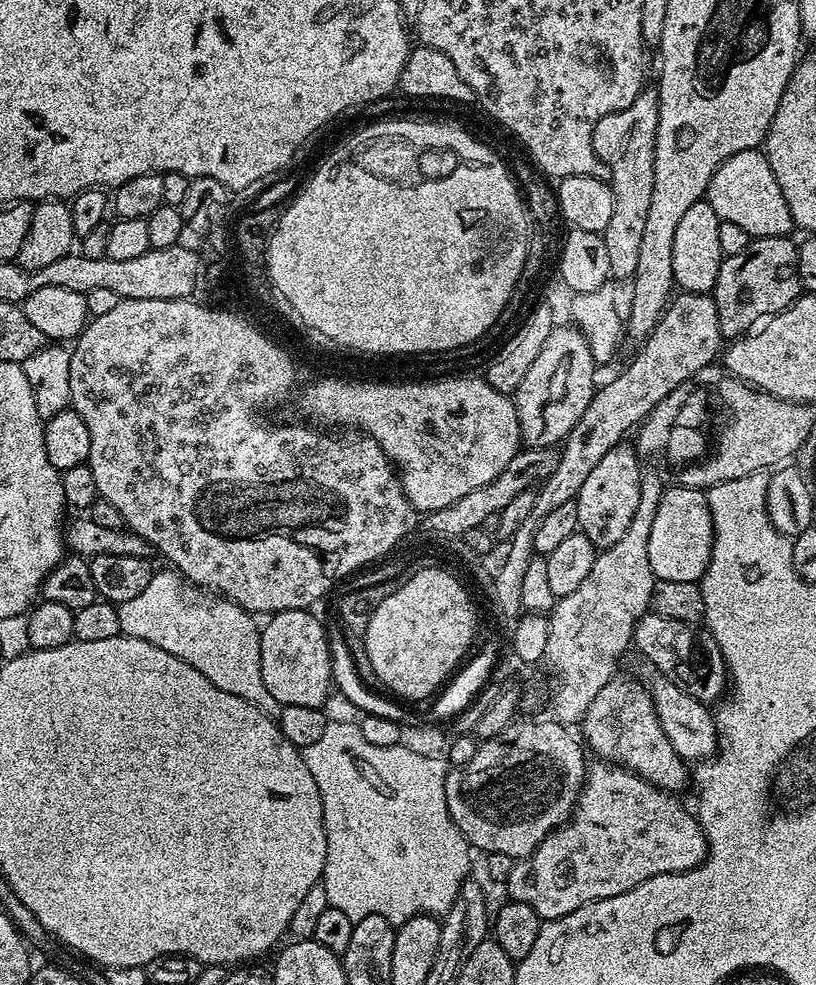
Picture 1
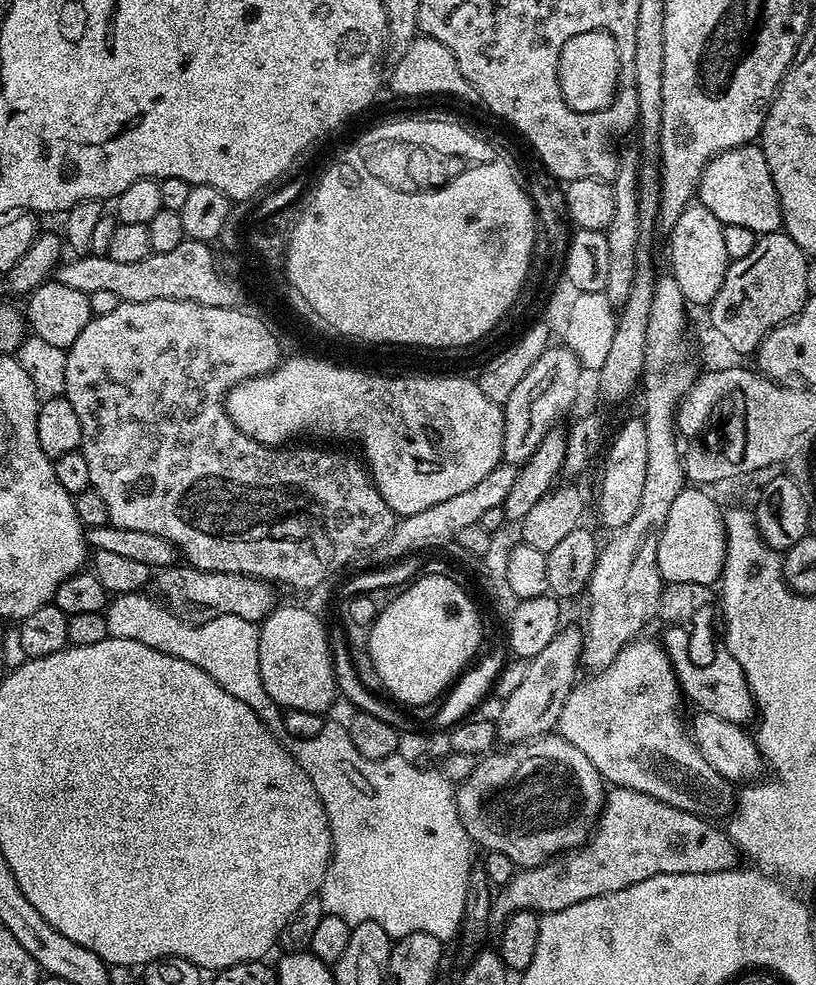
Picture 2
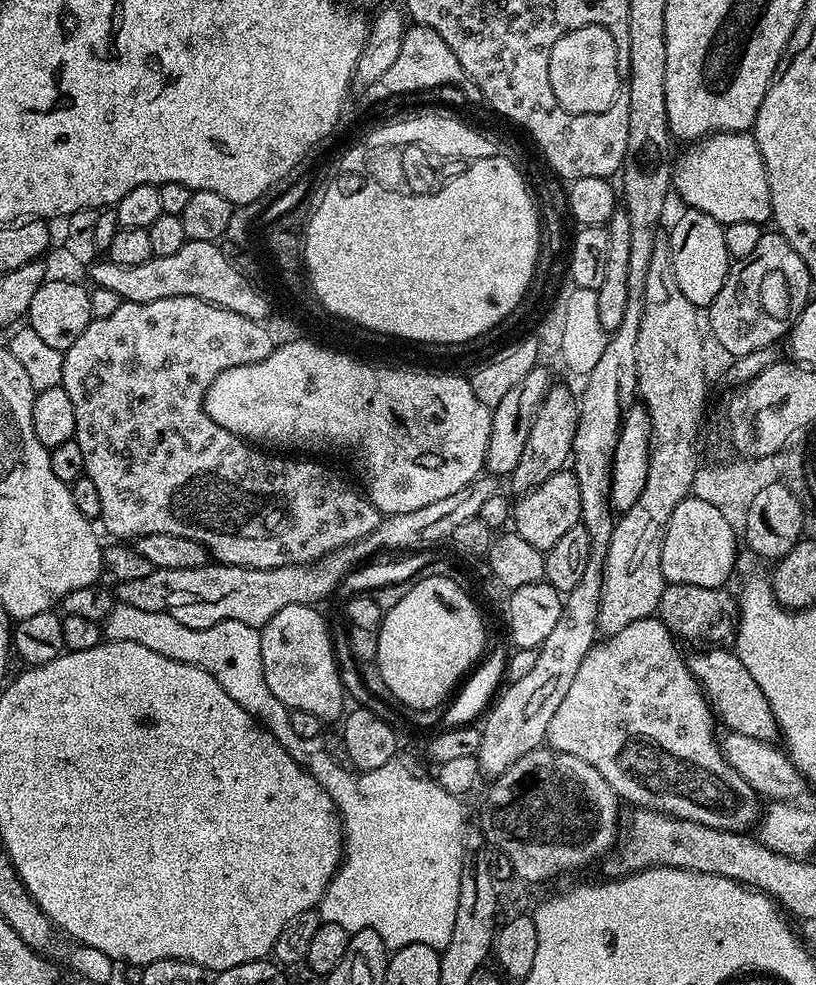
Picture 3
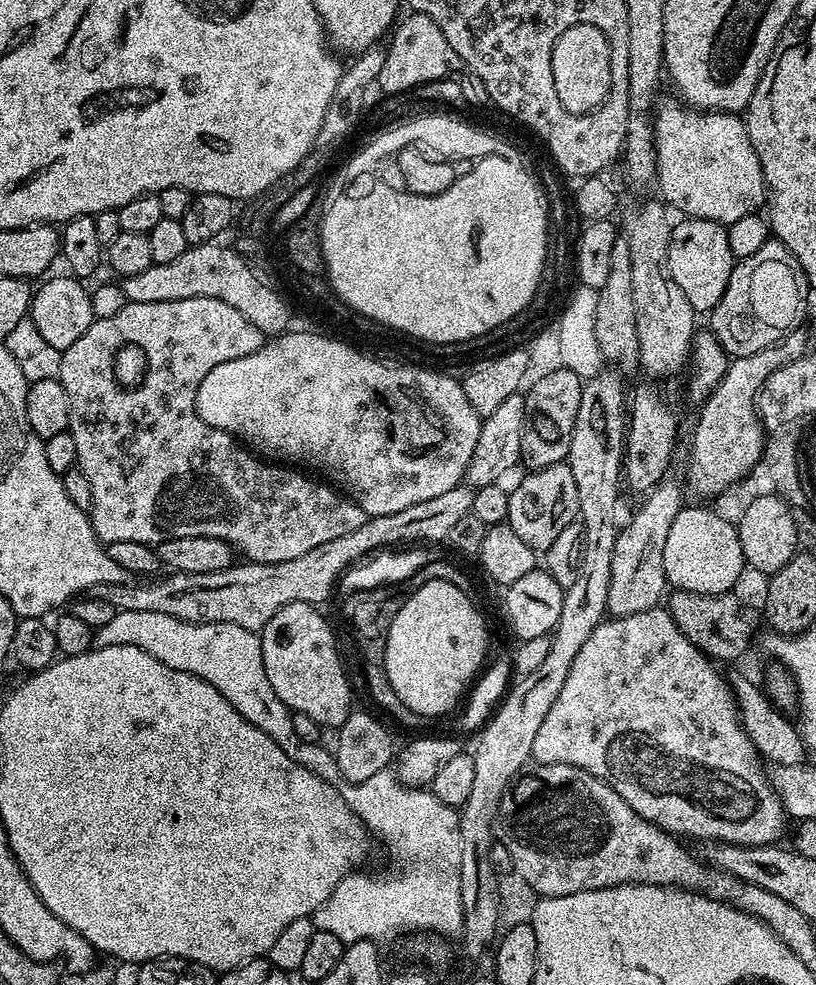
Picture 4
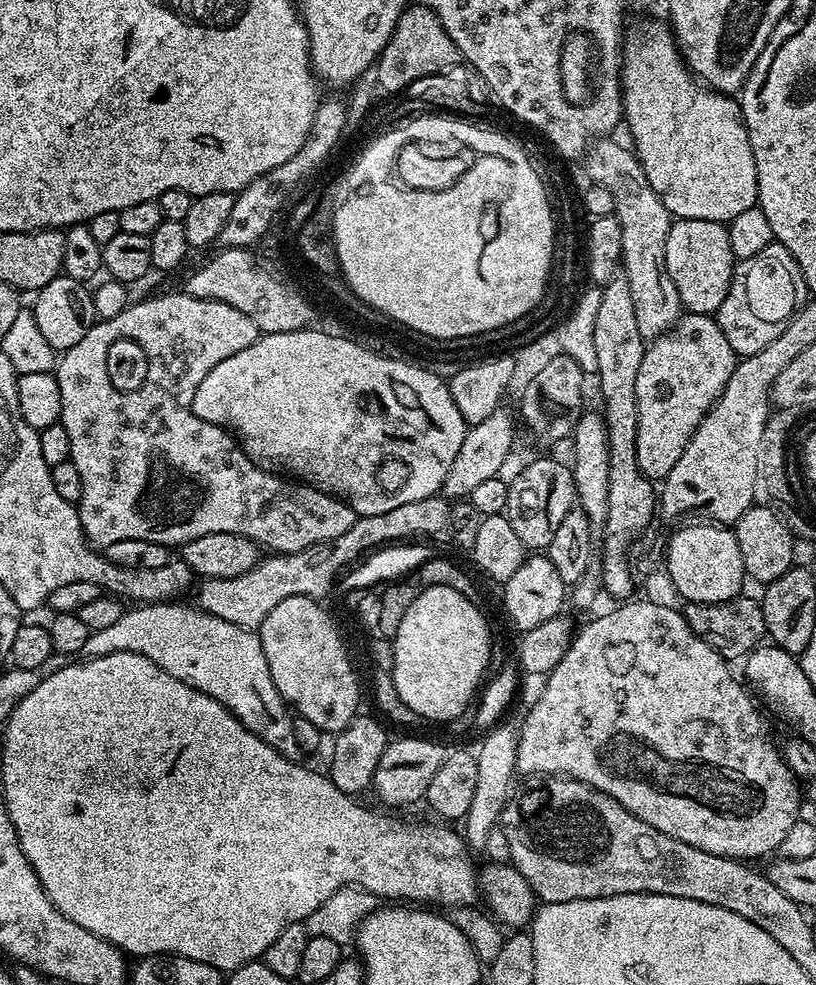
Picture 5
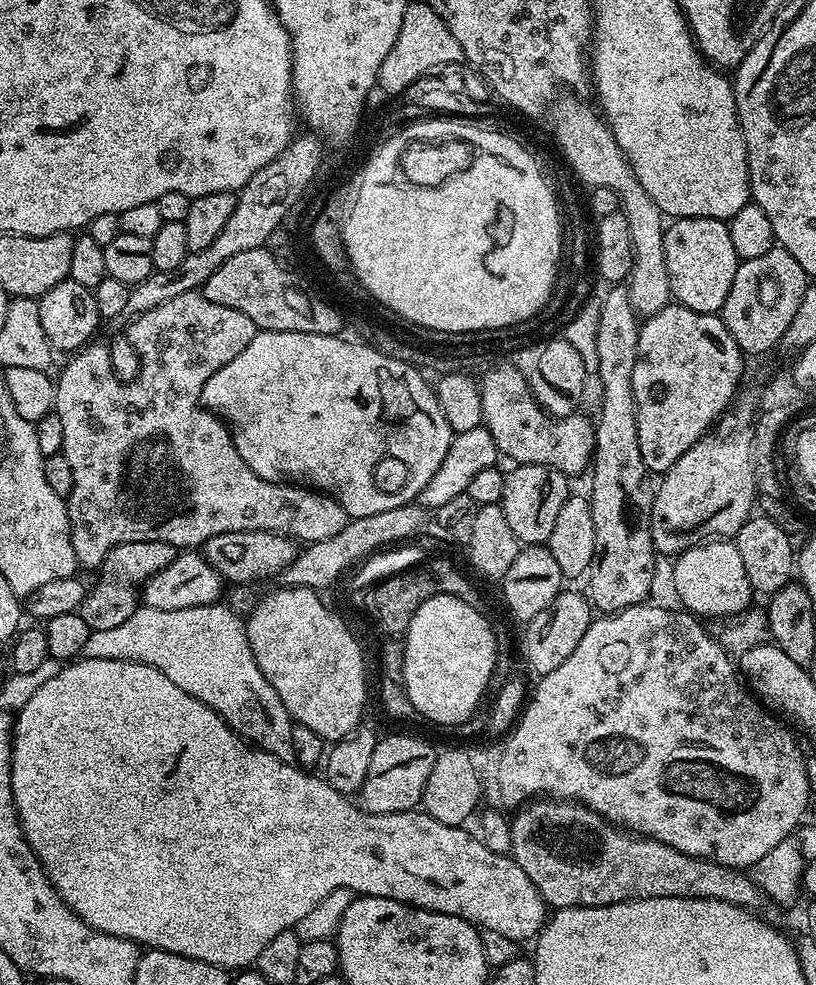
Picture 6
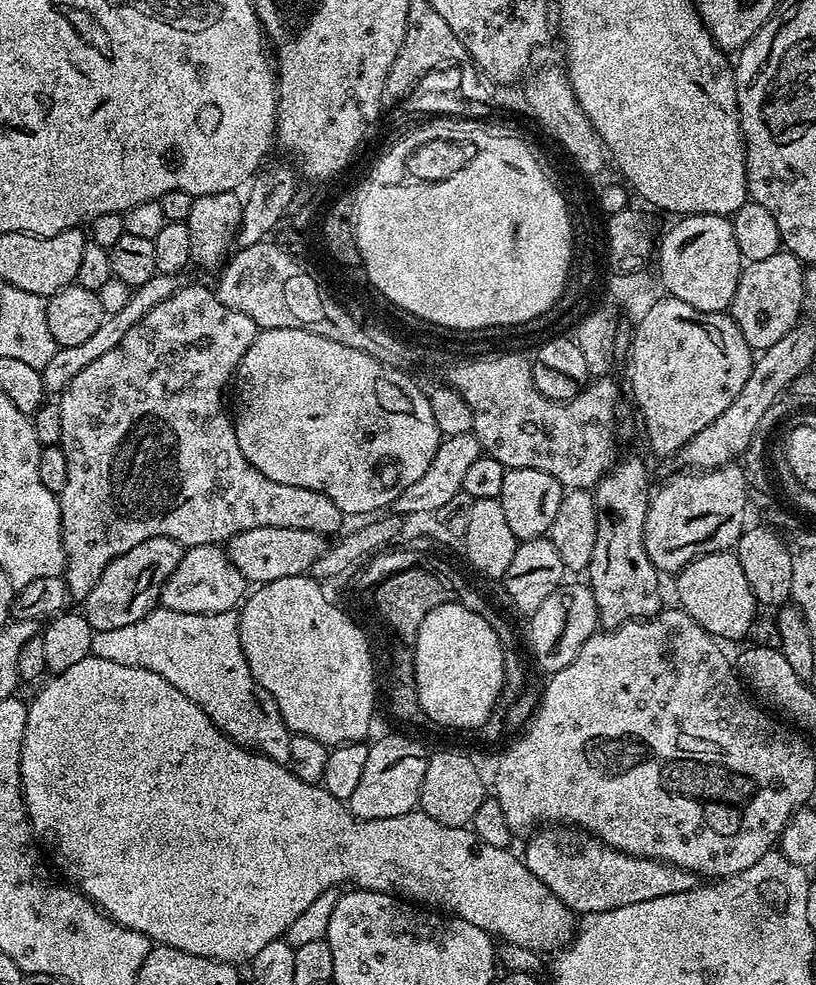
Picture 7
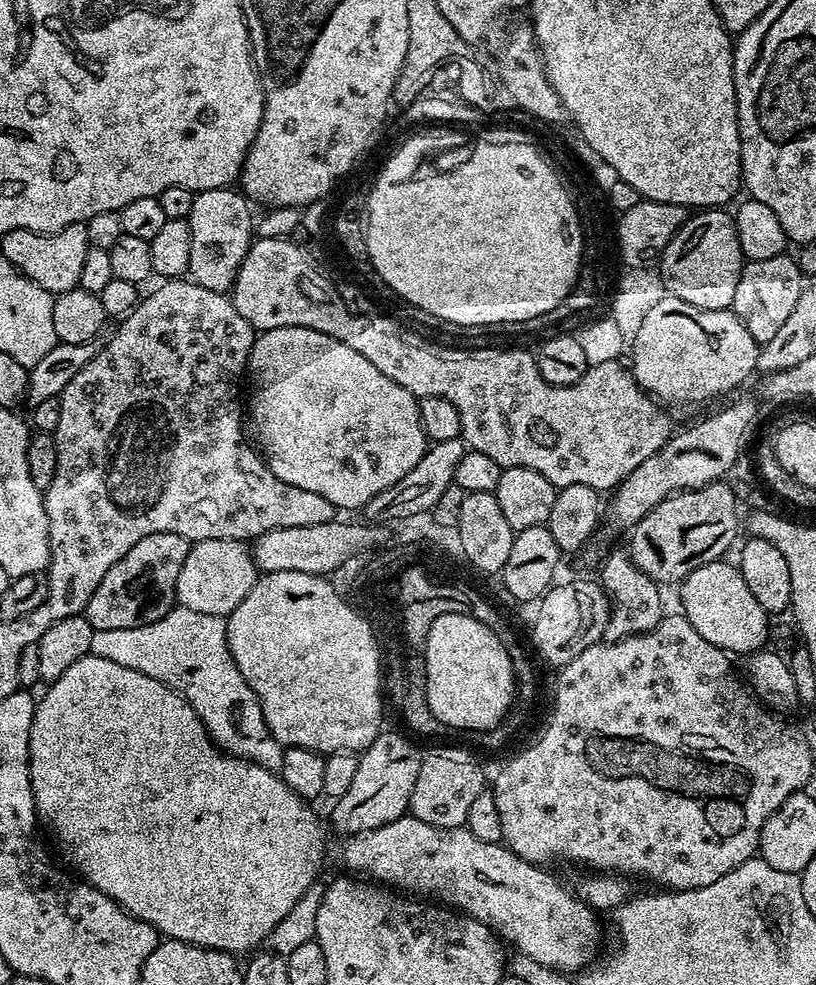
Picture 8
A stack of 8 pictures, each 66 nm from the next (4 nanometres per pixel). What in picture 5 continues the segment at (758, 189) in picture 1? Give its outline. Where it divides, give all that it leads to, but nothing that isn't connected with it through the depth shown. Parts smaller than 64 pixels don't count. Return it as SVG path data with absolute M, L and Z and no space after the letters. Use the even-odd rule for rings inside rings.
M667 23L644 24L629 36L627 33L622 44L620 86L624 101L622 116L626 124L628 120L631 147L650 186L654 186L654 194L662 198L673 217L724 224L738 218L742 210L757 207L758 170L754 166L754 150L750 150L750 138L740 105L731 95L714 92L694 79Z

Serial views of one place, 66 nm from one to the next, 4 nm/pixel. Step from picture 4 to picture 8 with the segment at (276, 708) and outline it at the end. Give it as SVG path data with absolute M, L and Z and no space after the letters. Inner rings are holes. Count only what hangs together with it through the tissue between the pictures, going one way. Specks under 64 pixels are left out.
M179 606L166 613L160 620L142 626L130 626L126 630L98 630L90 638L90 653L98 658L110 658L110 662L118 662L118 666L126 666L130 670L138 670L138 674L146 674L168 688L172 688L184 697L184 701L198 714L198 718L206 726L208 735L216 743L216 747L246 760L250 764L261 764L266 770L279 773L282 766L282 754L285 747L268 735L266 718L262 714L262 706L258 694L242 678L242 670L234 662L228 645L228 621L225 617L214 614L198 614L198 610L186 610Z

